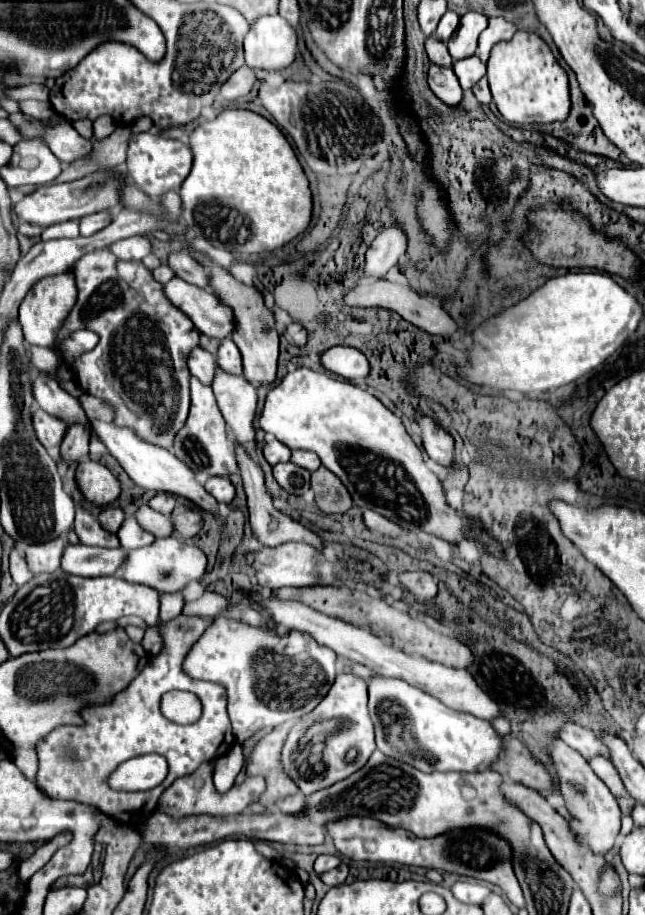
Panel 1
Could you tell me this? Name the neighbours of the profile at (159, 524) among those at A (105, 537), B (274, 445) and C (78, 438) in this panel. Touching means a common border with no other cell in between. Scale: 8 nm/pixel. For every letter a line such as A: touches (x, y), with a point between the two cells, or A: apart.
A: apart
B: apart
C: apart

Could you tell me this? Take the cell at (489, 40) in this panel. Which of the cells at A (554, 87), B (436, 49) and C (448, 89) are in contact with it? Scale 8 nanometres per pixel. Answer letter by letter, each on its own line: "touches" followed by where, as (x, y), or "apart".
A: touches (498, 42)
B: apart
C: apart

